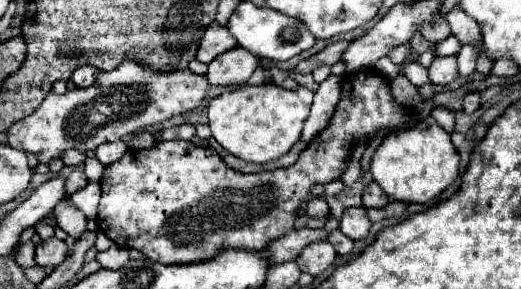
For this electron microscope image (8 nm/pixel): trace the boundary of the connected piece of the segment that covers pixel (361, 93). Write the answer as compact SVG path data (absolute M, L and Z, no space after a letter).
M369 67L343 77L341 101L337 103L333 117L309 143L309 147L301 151L297 163L291 167L261 173L239 173L227 167L213 147L197 147L191 141L157 141L151 149L127 149L119 161L105 167L101 179L103 195L97 215L99 229L119 247L139 249L143 255L163 265L201 263L227 249L263 249L269 241L293 231L297 211L313 185L327 185L341 179L359 143L369 145L373 135L381 129L407 129L411 121L413 111L393 99L389 79L375 67Z

